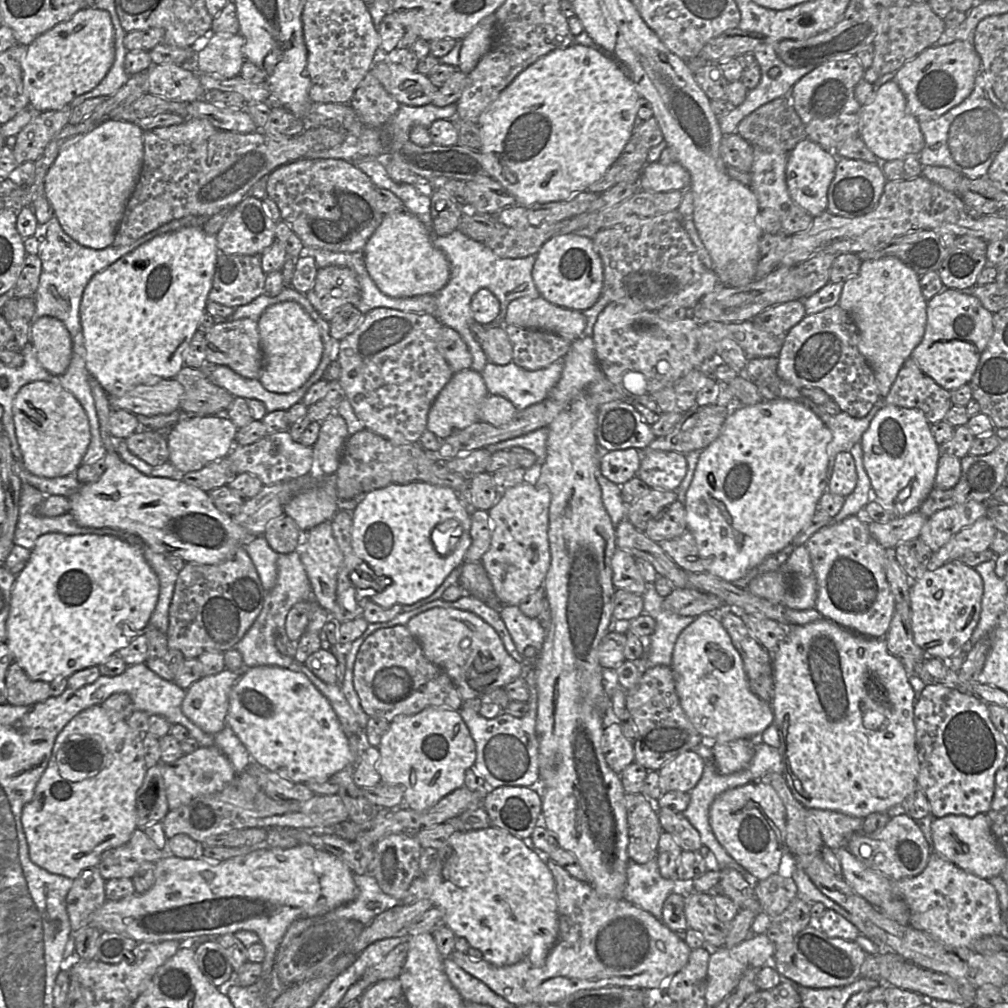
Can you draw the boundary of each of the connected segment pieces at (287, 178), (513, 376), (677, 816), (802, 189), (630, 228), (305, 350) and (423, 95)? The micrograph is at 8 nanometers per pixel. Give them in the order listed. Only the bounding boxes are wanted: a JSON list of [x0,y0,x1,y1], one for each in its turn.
[[266,158,384,252],[481,361,562,411],[657,810,700,851],[786,139,838,217],[591,209,722,312],[257,301,323,394],[371,52,438,106]]

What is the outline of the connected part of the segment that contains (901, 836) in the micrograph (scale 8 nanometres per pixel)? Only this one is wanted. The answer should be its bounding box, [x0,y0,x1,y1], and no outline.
[847,813,930,880]

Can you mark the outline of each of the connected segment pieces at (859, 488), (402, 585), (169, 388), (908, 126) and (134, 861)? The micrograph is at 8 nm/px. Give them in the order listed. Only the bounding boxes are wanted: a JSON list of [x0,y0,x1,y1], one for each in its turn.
[[828,443,873,525],[351,482,472,609],[109,379,183,416],[859,79,924,162],[97,828,173,881]]

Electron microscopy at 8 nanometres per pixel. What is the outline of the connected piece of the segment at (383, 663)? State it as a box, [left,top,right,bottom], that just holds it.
[353,625,464,723]

